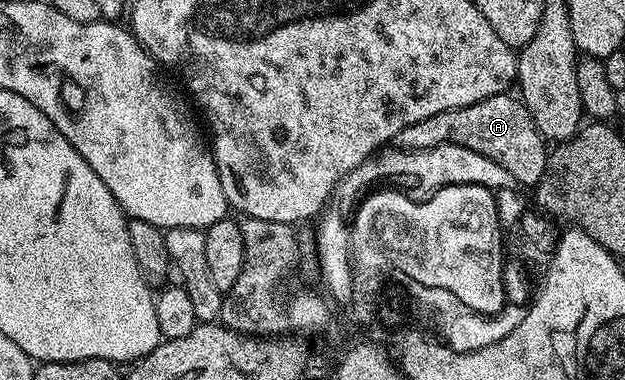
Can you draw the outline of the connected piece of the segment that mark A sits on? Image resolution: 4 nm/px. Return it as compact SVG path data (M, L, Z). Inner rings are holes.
M511 93L494 95L461 109L436 113L434 117L429 117L417 125L401 129L394 142L405 151L429 149L442 143L460 143L462 147L473 149L473 153L481 153L500 163L516 184L528 185L541 181L541 173L545 173L549 154L548 144L537 129L529 109L523 104L522 98Z

